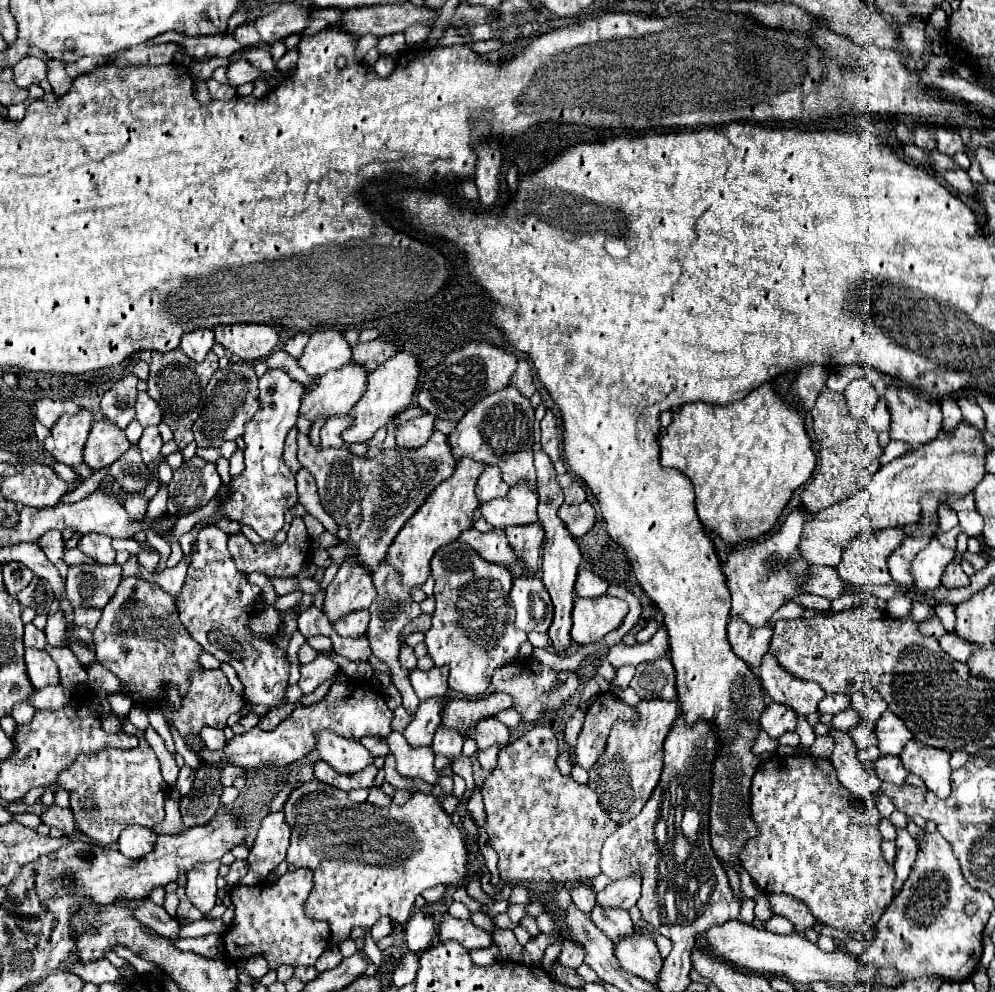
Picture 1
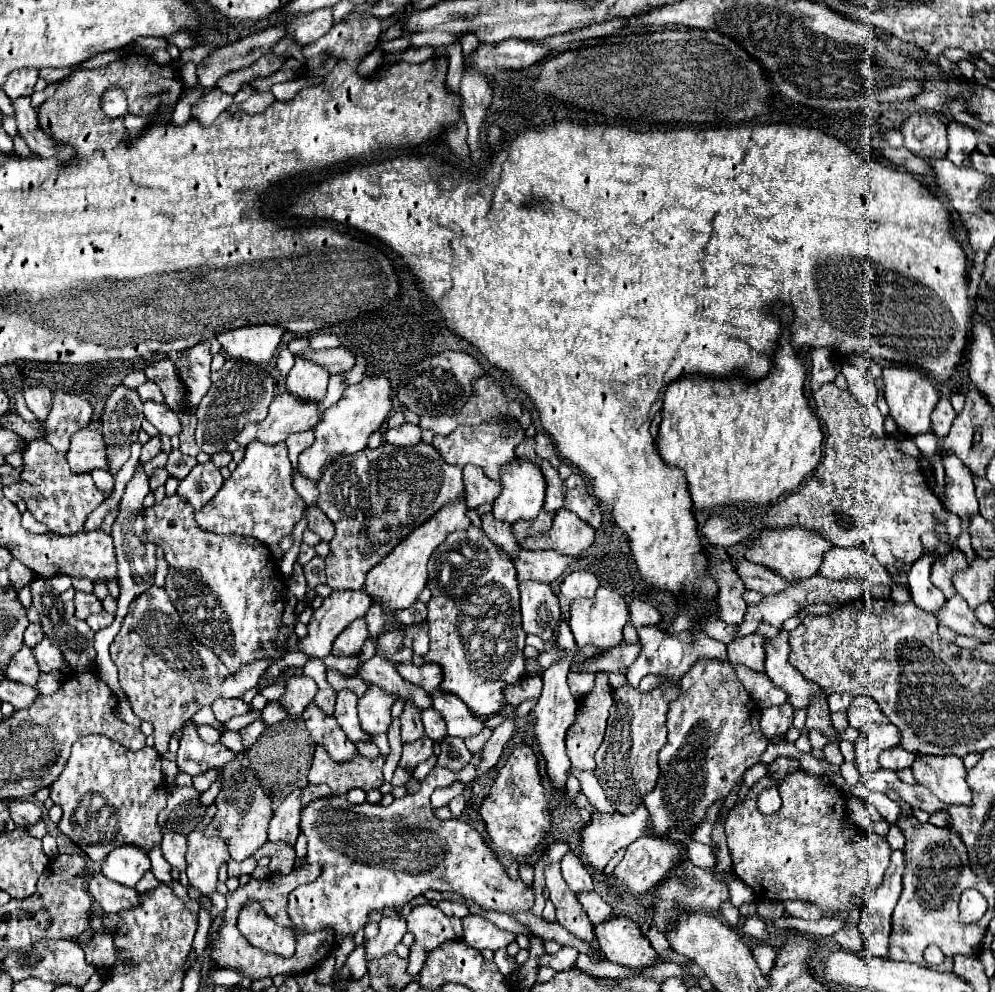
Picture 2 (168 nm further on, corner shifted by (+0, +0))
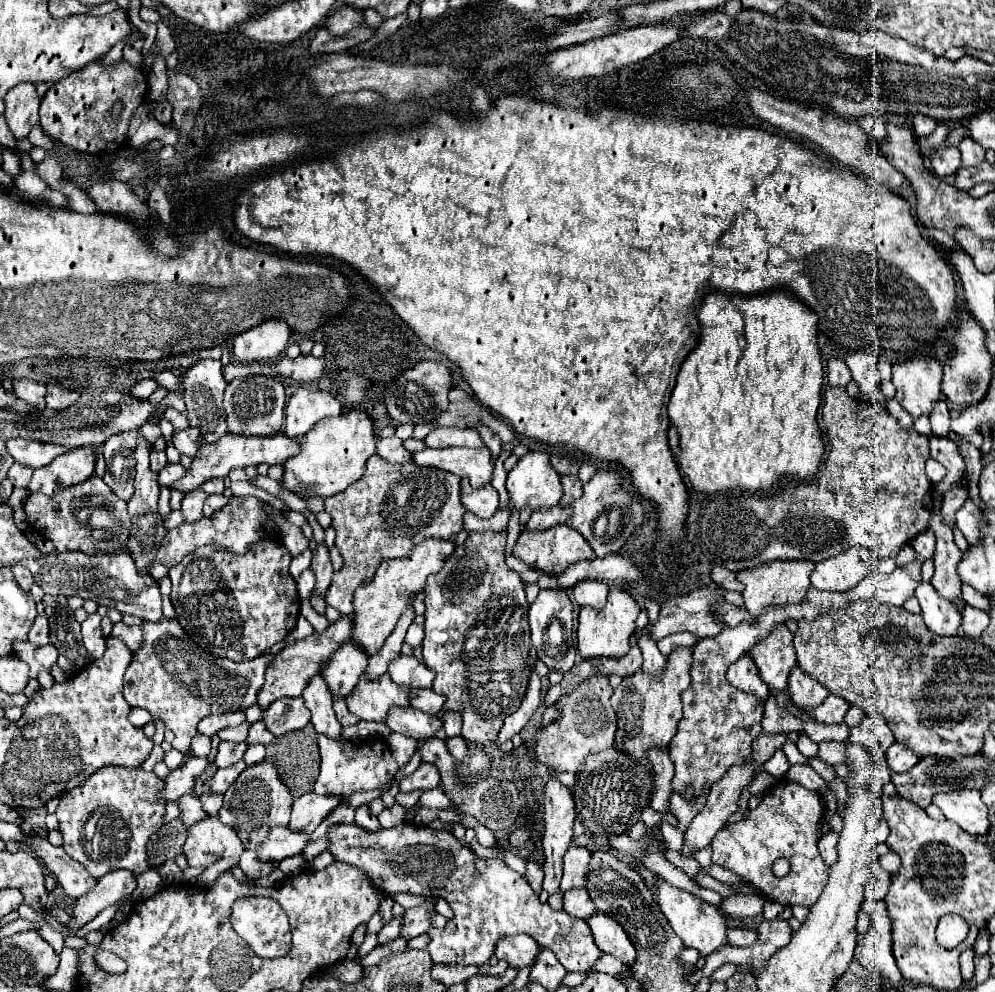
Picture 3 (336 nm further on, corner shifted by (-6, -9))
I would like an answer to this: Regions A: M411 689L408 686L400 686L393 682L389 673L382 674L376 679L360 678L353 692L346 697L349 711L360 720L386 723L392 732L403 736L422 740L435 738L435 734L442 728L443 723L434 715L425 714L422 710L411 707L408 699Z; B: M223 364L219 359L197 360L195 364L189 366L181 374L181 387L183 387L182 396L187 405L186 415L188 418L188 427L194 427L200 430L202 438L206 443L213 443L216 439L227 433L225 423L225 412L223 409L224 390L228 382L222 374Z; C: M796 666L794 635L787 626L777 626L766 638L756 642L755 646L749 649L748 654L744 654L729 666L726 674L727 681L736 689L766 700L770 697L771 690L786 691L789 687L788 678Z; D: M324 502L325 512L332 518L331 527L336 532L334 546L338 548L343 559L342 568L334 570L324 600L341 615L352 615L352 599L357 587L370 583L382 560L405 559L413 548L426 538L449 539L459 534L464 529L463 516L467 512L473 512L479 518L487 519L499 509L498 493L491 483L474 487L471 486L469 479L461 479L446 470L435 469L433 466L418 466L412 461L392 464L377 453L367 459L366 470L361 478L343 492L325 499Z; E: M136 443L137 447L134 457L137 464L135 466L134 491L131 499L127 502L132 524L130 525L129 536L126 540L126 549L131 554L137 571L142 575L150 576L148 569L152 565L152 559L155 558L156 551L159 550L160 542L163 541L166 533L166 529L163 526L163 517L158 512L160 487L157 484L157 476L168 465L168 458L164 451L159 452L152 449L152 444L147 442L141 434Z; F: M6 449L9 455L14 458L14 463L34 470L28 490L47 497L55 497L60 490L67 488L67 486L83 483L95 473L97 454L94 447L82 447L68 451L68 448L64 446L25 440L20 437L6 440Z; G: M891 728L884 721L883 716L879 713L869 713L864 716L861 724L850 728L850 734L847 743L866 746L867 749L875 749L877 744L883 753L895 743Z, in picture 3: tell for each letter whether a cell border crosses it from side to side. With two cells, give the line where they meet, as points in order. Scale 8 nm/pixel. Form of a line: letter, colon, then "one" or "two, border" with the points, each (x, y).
A: two, border (410, 707), (393, 706), (387, 712), (386, 722)
B: one
C: two, border (748, 654), (754, 662), (759, 676), (771, 689)
D: two, border (461, 479), (460, 502), (468, 511)
E: two, border (152, 449), (149, 452), (149, 466), (157, 473)
F: two, border (68, 451), (59, 454), (34, 471)
G: one

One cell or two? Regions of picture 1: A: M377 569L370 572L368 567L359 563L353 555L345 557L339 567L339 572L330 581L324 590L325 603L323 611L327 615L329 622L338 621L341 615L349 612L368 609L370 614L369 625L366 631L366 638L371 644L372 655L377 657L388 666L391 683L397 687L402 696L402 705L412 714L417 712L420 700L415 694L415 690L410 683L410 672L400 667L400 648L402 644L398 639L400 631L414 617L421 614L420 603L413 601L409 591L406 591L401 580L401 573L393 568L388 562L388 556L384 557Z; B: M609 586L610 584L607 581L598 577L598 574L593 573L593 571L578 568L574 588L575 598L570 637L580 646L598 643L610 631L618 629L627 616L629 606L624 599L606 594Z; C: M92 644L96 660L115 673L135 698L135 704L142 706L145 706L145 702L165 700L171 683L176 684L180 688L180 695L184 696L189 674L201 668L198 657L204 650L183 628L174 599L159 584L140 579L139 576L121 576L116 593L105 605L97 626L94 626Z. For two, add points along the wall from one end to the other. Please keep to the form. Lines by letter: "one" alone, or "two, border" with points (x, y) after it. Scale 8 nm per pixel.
A: two, border (371, 573), (375, 597), (368, 606), (368, 610)
B: two, border (605, 594), (592, 597), (575, 596)
C: one

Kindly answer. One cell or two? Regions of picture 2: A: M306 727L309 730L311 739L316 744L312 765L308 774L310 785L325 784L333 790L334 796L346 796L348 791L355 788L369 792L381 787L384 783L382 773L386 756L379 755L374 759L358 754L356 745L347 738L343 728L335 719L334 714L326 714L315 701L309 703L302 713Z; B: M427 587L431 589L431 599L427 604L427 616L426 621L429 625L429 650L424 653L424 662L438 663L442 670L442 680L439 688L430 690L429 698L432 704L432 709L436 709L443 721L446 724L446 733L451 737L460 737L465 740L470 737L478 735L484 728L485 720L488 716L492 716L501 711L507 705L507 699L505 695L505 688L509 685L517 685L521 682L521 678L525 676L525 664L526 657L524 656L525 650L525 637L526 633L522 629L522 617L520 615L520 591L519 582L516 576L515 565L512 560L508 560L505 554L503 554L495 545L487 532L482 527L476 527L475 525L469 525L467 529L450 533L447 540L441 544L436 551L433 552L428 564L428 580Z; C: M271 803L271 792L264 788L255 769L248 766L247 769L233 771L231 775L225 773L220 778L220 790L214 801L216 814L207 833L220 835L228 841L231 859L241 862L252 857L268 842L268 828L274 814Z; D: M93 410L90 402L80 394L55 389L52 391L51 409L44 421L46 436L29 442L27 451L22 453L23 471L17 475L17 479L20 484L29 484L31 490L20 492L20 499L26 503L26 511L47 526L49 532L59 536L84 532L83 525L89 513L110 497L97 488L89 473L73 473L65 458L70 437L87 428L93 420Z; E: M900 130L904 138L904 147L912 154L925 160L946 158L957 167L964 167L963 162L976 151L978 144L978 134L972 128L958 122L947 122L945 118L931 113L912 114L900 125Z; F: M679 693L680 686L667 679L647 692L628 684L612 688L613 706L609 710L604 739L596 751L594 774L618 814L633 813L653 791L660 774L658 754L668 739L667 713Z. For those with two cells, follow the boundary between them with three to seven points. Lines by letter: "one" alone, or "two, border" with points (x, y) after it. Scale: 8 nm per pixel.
A: two, border (316, 745), (319, 744), (332, 758), (338, 761), (347, 760), (354, 754), (358, 754)
B: two, border (438, 688), (454, 694), (474, 715), (485, 718)
C: one
D: two, border (44, 440), (54, 448), (64, 454)
E: two, border (947, 122), (948, 146), (945, 153), (946, 157)
F: one

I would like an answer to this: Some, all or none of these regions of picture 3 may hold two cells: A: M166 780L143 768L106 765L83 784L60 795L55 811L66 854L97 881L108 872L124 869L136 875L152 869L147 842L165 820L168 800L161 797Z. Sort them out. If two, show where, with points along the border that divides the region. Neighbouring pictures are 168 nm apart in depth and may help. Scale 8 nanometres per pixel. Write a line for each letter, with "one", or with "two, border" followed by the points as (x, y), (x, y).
A: one

